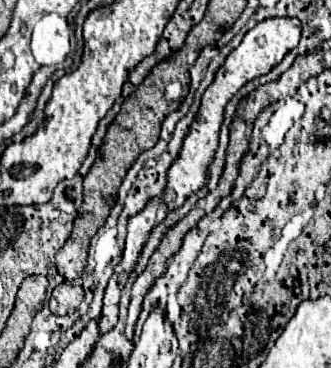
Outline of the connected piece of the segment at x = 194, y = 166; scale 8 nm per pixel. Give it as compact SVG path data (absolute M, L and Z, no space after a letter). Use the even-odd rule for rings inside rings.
M270 18L264 20L260 24L256 24L242 40L242 44L232 50L224 62L224 66L216 72L214 82L208 86L208 90L202 96L202 106L194 118L194 124L190 126L188 136L184 138L184 146L180 156L174 160L174 164L168 170L168 184L162 196L150 200L150 204L138 212L136 216L132 216L128 220L128 238L126 238L126 246L122 252L122 260L120 264L114 268L114 276L110 278L106 292L104 292L104 308L108 308L108 312L112 312L112 326L118 320L118 302L120 302L120 292L130 276L130 272L134 270L138 256L146 244L146 238L150 236L152 228L158 226L168 212L174 212L176 208L180 208L186 198L194 192L198 192L200 188L206 186L208 182L208 166L214 160L216 148L218 148L218 136L220 136L220 126L224 120L224 106L228 104L228 100L252 78L258 78L262 74L268 74L276 64L282 62L282 58L296 48L300 42L300 20L298 18Z

